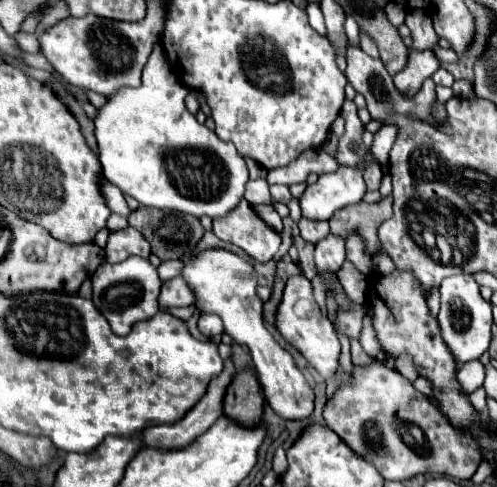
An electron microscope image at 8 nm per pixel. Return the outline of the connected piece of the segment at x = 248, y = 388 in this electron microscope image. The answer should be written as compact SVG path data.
M252 369L234 375L224 397L224 415L234 417L240 425L256 425L262 421L264 411L262 385Z

